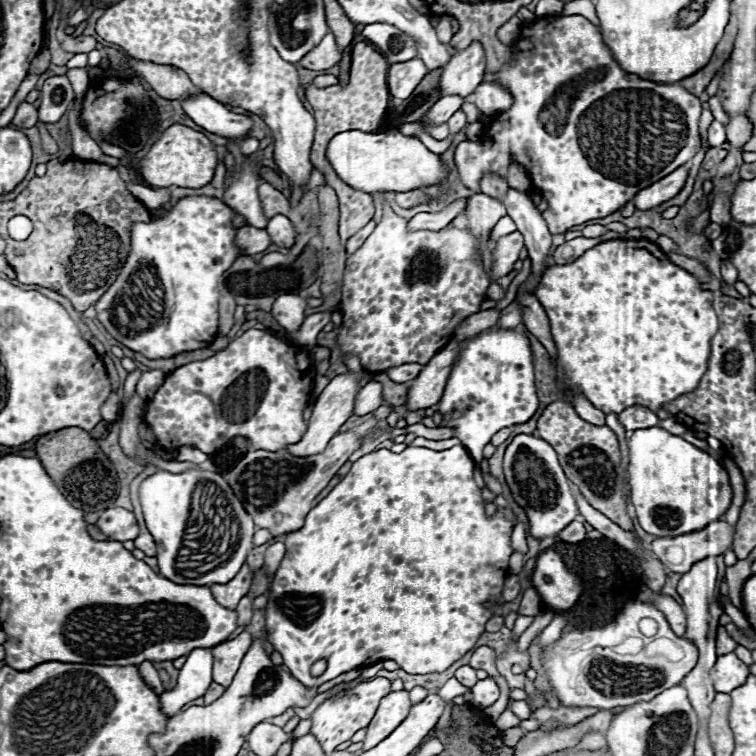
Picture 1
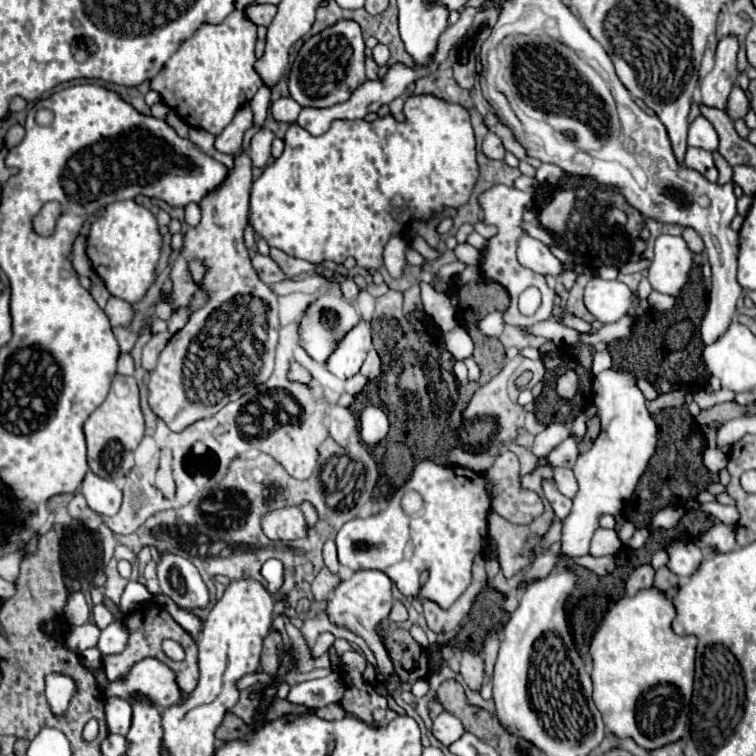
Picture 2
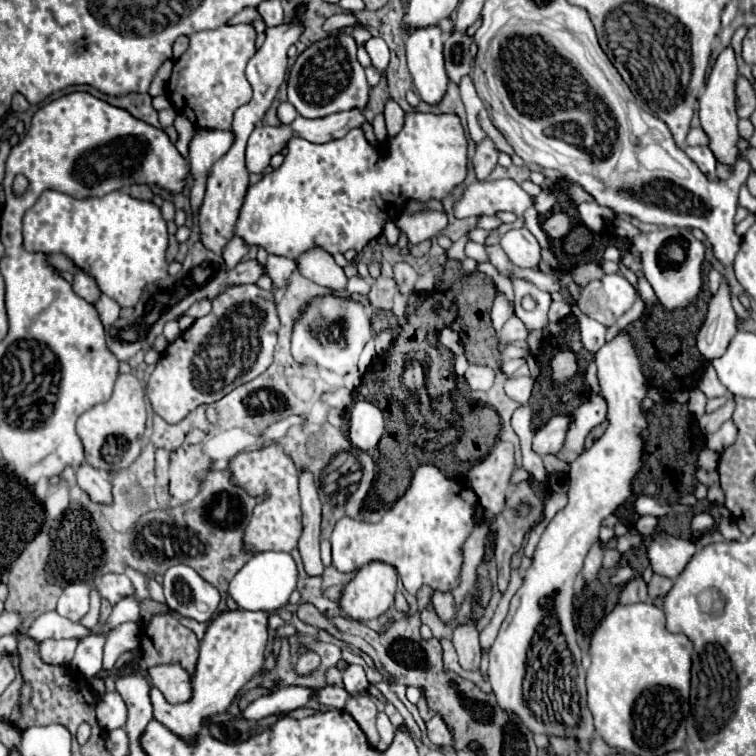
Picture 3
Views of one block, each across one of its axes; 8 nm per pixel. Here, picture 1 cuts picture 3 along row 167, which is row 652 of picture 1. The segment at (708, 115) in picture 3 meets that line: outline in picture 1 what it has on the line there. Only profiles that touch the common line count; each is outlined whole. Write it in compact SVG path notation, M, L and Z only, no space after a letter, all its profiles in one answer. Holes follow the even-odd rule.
M734 652L718 656L714 668L710 670L716 692L726 692L726 694L730 694L734 688L740 688L746 682L748 674L750 674L748 666L742 660L738 660Z

